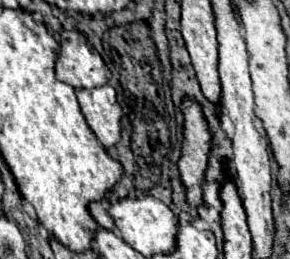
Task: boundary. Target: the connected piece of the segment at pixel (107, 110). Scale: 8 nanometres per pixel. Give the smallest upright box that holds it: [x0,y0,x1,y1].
[77,84,121,148]

